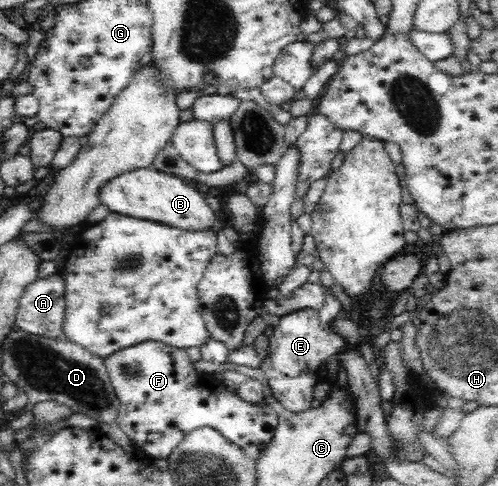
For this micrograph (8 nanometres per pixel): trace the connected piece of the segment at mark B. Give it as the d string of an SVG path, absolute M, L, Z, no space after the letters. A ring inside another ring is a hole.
M151 167L130 170L106 182L100 190L99 202L106 205L110 212L127 214L132 218L158 222L186 231L213 231L221 217L208 206L208 202L193 183Z

